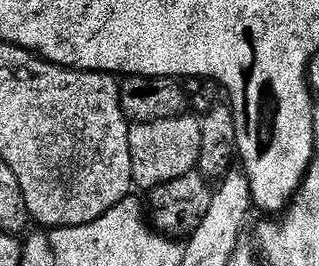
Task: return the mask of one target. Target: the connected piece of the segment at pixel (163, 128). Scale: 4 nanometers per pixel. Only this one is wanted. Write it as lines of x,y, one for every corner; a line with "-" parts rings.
183,115
145,125
133,124
129,128
132,180
139,188
141,185
144,191
151,191
196,169
202,147
202,131
199,120
192,117

